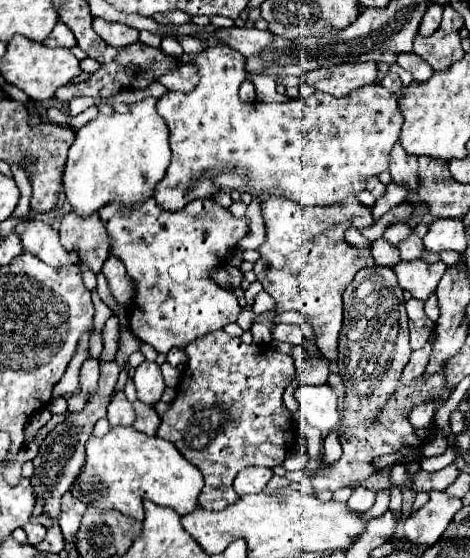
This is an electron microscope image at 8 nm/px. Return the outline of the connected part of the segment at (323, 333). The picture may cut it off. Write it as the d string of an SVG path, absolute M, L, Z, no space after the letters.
M270 196L260 204L260 208L266 226L266 240L258 248L260 260L254 264L254 272L258 282L264 286L264 292L272 296L276 308L256 316L250 330L254 342L270 344L276 314L294 310L308 318L318 340L318 350L328 360L336 360L336 342L342 328L342 292L354 280L358 270L374 266L370 246L358 250L344 240L346 228L360 224L360 212L354 210L362 210L362 204L356 202L356 208L348 208L348 204L306 208L292 200Z

